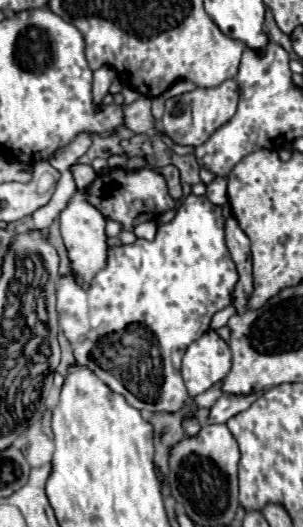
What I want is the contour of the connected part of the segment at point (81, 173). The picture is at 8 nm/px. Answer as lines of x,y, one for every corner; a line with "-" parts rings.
75,163
71,167
71,173
73,173
79,189
87,189
91,185
91,181
95,179
95,175
97,175
91,165
83,165
83,163

